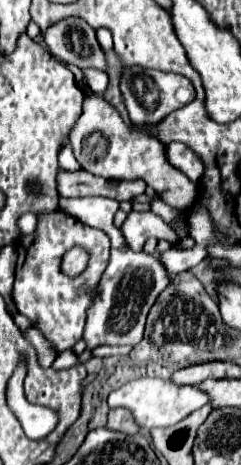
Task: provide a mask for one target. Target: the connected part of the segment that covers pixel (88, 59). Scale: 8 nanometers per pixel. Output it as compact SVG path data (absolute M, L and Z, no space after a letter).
M70 17L52 25L44 33L44 41L50 53L64 63L76 65L80 69L96 67L106 71L106 59L96 41L96 33L82 19Z

